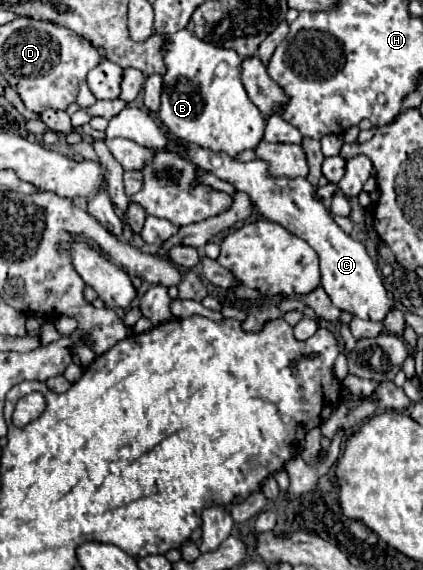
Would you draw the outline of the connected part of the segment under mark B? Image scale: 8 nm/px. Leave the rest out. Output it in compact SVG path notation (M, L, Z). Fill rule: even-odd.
M188 29L164 33L162 39L166 73L162 77L162 105L158 115L168 131L182 141L208 147L212 151L224 151L230 157L236 157L246 149L254 149L264 137L266 121L246 95L240 81L242 63L236 51L204 43ZM222 63L224 71L216 71Z

